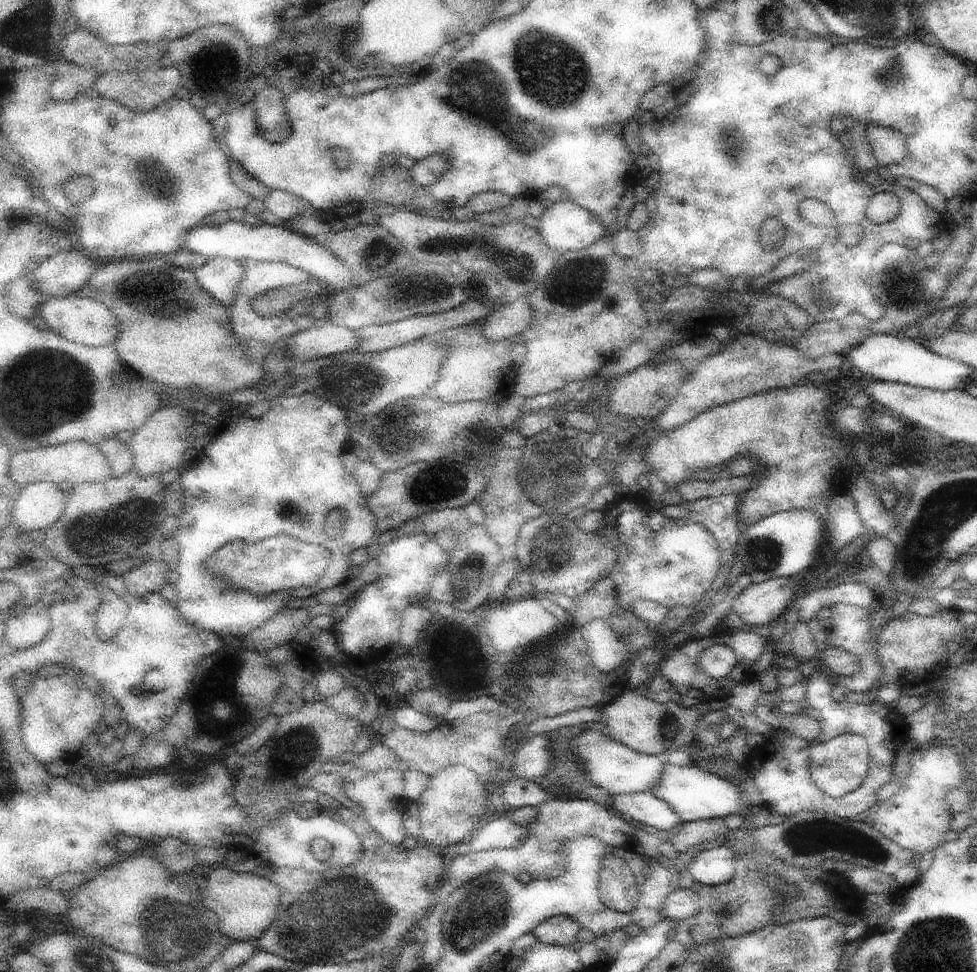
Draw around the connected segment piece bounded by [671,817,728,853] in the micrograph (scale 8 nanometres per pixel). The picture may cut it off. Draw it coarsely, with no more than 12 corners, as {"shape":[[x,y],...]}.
{"shape":[[723,818],[682,823],[671,842],[681,853],[726,836]]}

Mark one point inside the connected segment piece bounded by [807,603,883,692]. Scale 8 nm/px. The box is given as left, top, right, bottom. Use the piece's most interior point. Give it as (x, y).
(842, 625)

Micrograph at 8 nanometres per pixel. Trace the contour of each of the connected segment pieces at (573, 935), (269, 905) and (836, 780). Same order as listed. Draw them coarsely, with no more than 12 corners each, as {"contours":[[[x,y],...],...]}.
{"contours":[[[558,915],[532,933],[541,943],[571,945],[580,924]],[[226,868],[204,904],[222,934],[260,939],[277,917],[276,883]],[[867,740],[815,741],[814,784],[832,798],[856,790],[870,762]]]}

